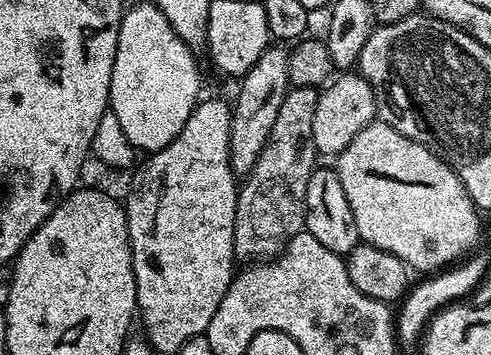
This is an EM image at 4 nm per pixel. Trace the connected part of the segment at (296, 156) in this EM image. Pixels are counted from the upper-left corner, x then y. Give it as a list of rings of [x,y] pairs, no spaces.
[[[293,88],[285,95],[283,106],[279,106],[279,115],[275,117],[275,126],[271,126],[271,134],[267,134],[267,142],[255,166],[240,185],[233,231],[233,255],[238,261],[264,262],[274,259],[285,249],[287,242],[291,242],[291,238],[295,238],[295,234],[299,234],[305,227],[307,182],[319,164],[319,153],[312,138],[318,93],[316,88]]]

